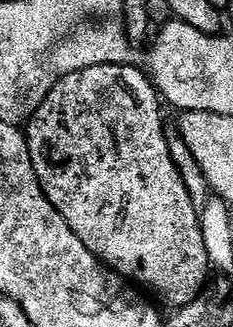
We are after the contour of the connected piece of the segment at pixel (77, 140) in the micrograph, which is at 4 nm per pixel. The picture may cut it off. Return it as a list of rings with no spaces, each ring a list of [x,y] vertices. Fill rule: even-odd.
[[[134,64],[96,65],[62,77],[47,94],[46,100],[39,105],[36,123],[38,122],[38,136],[42,139],[42,148],[46,151],[46,164],[50,167],[50,180],[48,176],[50,201],[60,210],[60,214],[69,222],[72,230],[97,254],[98,259],[107,268],[113,268],[119,276],[143,289],[151,288],[152,291],[159,292],[168,303],[174,304],[175,309],[179,309],[203,295],[202,287],[205,286],[210,272],[212,273],[212,263],[208,247],[205,245],[203,217],[200,215],[200,209],[198,210],[194,205],[194,196],[190,193],[191,185],[173,160],[172,150],[169,148],[171,137],[168,133],[166,134],[166,120],[162,117],[162,108],[164,109],[164,101],[153,79],[147,73],[145,76],[138,66]]]

